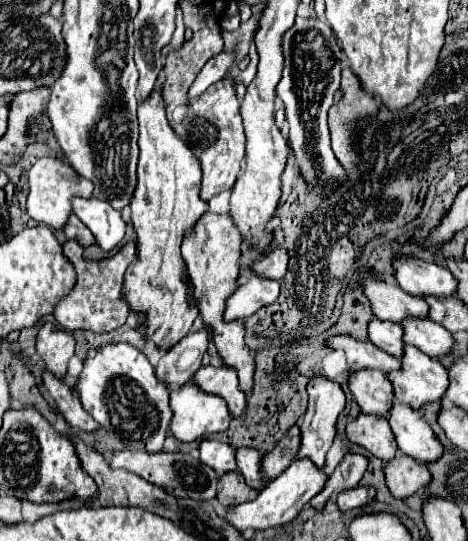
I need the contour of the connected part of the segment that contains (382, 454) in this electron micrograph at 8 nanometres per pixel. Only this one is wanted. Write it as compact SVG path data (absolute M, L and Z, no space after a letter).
M359 413L353 421L347 423L345 433L351 443L365 447L369 453L373 453L385 463L391 461L393 455L397 453L397 443L385 417Z

